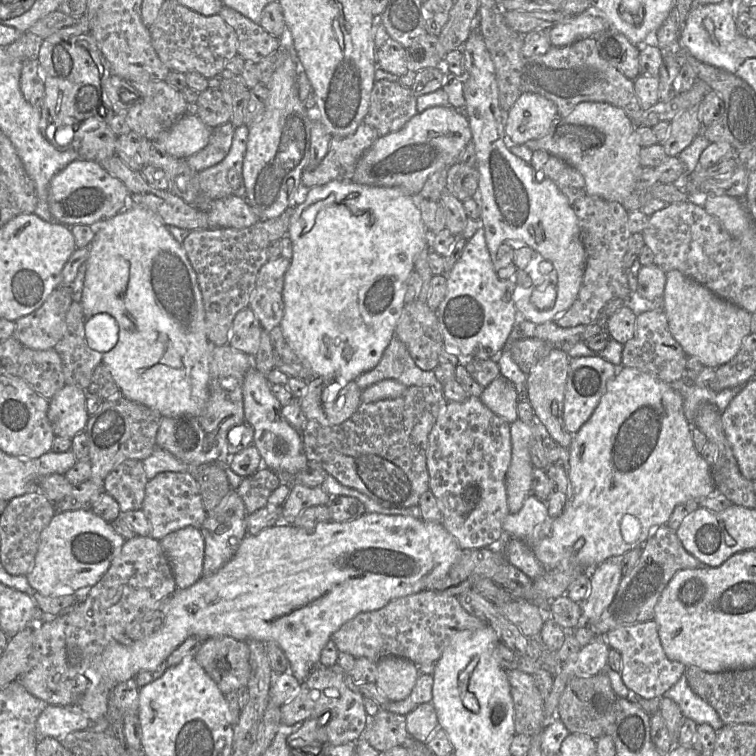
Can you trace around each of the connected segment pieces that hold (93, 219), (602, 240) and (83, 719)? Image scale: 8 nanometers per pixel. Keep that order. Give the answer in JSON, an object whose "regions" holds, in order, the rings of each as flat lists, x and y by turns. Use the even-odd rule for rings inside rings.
{"regions":[[[79,158,53,176,48,187,47,201,54,222,69,227,77,224,97,226,104,219,111,218,123,211,130,204,130,193,126,185,112,177,100,163]],[[586,195,575,201,572,208,578,218,580,238,585,249,585,269,578,296,572,306,555,318,555,323,564,328,594,323,608,301,621,298,628,301,630,288,624,256,632,235,628,227,628,215,624,206,598,196]],[[47,705,36,722,37,743,45,737,52,737,61,741,69,733,83,731,91,726,91,721,80,710,73,710,60,705]]]}

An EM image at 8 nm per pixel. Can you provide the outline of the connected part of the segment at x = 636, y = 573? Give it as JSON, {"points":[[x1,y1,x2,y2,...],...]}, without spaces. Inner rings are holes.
{"points":[[667,525,655,528,641,549,642,553,637,564,622,577,610,606,598,620,588,624,589,629,596,635,605,636,607,632,617,627,653,620,655,606,673,576,682,569,703,566,684,548,676,531]]}

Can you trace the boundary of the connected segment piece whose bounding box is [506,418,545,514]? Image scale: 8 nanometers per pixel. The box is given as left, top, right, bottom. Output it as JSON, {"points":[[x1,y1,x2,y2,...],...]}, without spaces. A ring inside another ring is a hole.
{"points":[[518,418,510,424,510,434,511,461,506,473,506,491,509,513,515,514,532,493,531,441,545,433,537,421,526,423]]}

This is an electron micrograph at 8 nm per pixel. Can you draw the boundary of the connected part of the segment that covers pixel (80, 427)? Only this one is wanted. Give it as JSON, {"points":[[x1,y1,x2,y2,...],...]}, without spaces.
{"points":[[66,384,49,400,47,417,56,436,72,439,85,431,90,417,86,409,87,394,88,392,82,388]]}

